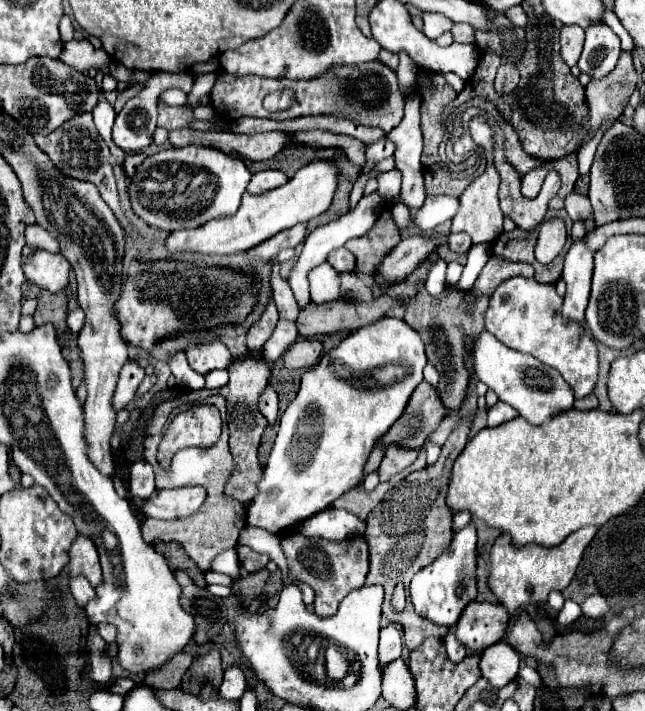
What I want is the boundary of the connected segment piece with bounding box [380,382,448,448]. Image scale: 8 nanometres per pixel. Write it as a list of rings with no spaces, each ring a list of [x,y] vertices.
[[[422,382],[400,420],[390,428],[388,434],[380,440],[380,444],[398,444],[402,448],[420,448],[426,438],[440,426],[440,422],[446,418],[448,410],[444,408],[442,400],[438,400],[438,392]]]

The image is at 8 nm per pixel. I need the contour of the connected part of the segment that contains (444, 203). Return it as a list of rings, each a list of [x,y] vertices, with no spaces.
[[[438,196],[438,198],[426,198],[424,206],[414,216],[414,224],[422,228],[424,232],[432,230],[434,224],[442,224],[446,220],[452,220],[458,212],[458,200],[450,196]]]

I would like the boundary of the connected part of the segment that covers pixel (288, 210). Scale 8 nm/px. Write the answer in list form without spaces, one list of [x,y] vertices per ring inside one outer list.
[[[310,162],[296,172],[288,184],[282,188],[264,192],[260,196],[252,196],[244,192],[242,204],[236,214],[226,218],[216,218],[206,222],[194,230],[178,230],[168,234],[166,250],[168,252],[190,252],[190,254],[204,254],[204,256],[232,256],[238,252],[246,252],[264,240],[272,238],[274,234],[292,228],[300,222],[308,222],[310,218],[320,216],[328,210],[332,196],[336,192],[336,168],[330,162]]]

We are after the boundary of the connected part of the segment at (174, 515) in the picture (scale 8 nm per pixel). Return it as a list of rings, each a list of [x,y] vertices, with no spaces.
[[[184,486],[172,490],[156,490],[146,502],[144,512],[158,520],[182,520],[198,512],[208,494],[204,486]]]

